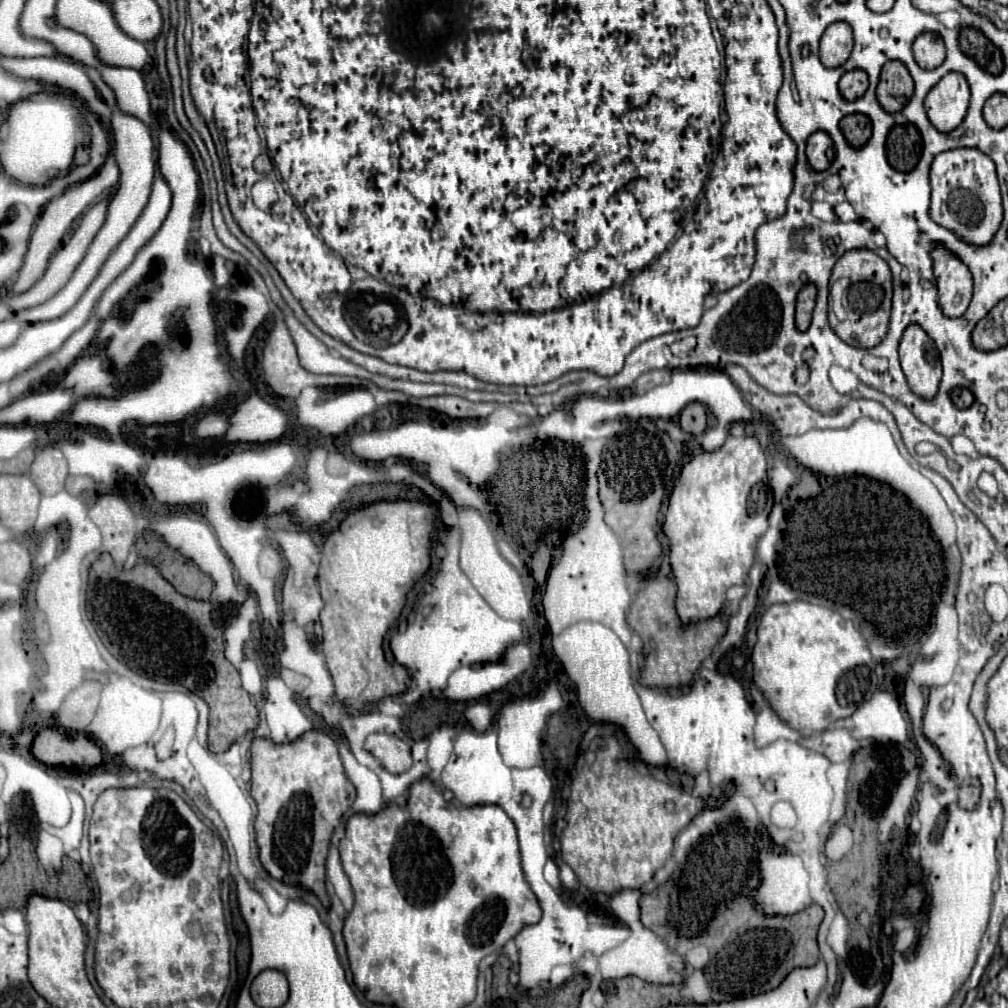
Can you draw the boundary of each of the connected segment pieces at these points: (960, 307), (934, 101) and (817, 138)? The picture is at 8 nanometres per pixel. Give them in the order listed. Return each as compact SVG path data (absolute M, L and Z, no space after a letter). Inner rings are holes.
M945 248L933 250L935 260L935 278L937 278L937 302L945 316L959 318L965 314L971 294L973 278L969 268Z
M949 72L931 88L925 98L925 112L939 132L953 132L965 118L969 108L969 84L957 74Z
M815 132L807 140L807 160L815 172L827 170L833 156L833 140L825 132Z

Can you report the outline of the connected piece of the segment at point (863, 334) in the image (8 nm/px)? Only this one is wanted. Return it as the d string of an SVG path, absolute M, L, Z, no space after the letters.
M849 250L835 262L831 280L839 280L839 278L849 278L847 306L845 306L847 320L837 320L833 310L829 310L831 330L843 342L851 346L859 346L859 348L877 346L887 334L887 324L889 324L889 314L891 314L893 286L891 286L891 270L887 262L871 250Z

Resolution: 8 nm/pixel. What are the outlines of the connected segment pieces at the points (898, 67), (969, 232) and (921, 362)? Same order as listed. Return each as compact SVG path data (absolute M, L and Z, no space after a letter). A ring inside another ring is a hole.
M899 60L887 62L881 70L881 80L877 86L877 100L881 108L889 114L901 112L911 96L913 96L913 78L907 66Z
M957 148L935 156L931 164L931 206L929 216L939 226L973 246L987 246L1003 220L1001 192L995 164L975 148Z
M909 326L899 344L901 368L907 376L909 388L923 400L931 400L937 394L941 380L941 360L937 346L917 326Z

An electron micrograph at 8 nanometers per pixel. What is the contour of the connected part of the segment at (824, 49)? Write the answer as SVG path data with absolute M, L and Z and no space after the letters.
M845 22L831 24L821 38L821 64L825 68L837 68L847 62L853 50L853 32Z

